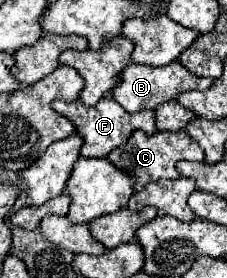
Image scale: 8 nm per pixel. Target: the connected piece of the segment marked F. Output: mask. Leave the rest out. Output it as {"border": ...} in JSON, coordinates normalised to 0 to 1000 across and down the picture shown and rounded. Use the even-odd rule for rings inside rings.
{"border":[[[458,345],[423,381],[370,381],[352,360],[335,360],[335,367],[247,360],[229,381],[238,381],[247,403],[291,417],[308,439],[326,439],[344,482],[370,496],[370,525],[361,525],[361,561],[370,568],[467,568],[476,547],[493,547],[529,518],[555,518],[564,489],[590,468],[634,468],[643,482],[687,475],[687,403],[678,396],[634,396],[634,403],[608,403],[608,410],[573,410],[485,345]]]}

